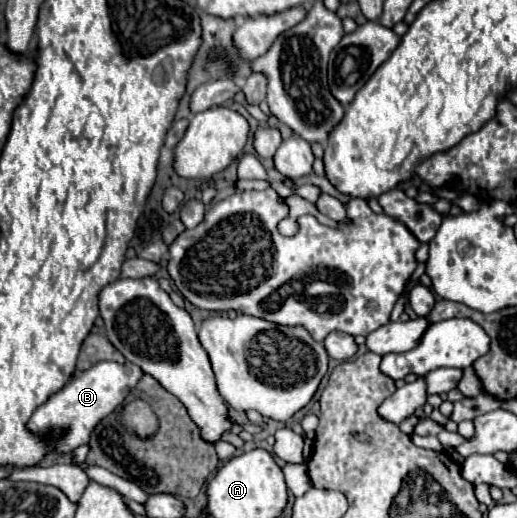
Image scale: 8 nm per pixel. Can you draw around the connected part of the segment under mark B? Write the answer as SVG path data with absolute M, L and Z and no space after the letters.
M97 362L89 370L81 372L81 376L75 376L65 388L61 388L57 394L53 394L43 406L39 406L39 410L35 410L35 414L31 416L27 428L35 434L47 434L51 430L69 428L69 432L59 438L55 450L57 452L71 452L73 448L89 442L91 430L107 414L111 414L117 406L123 404L123 400L127 398L127 394L139 382L141 376L143 376L143 372L139 370L139 366L135 366L131 362L125 362L125 364Z

